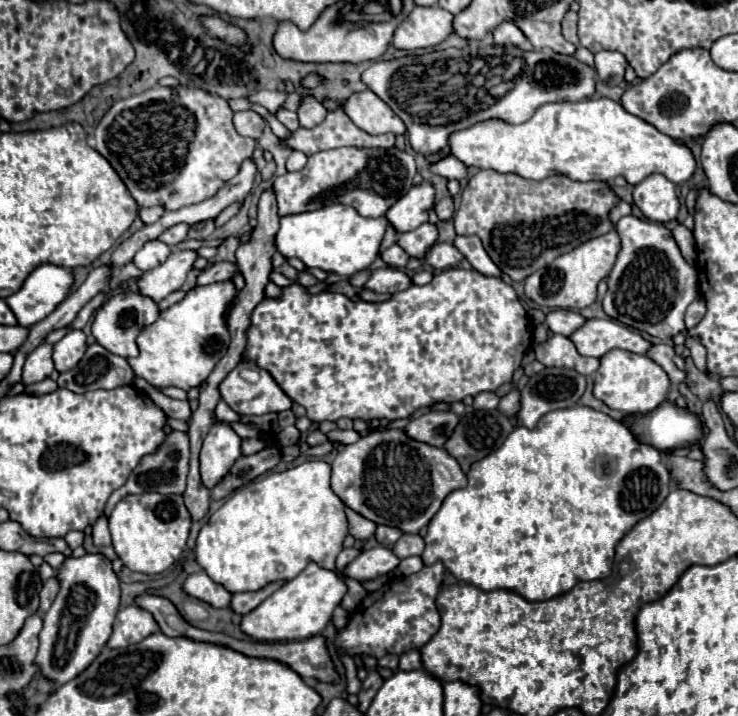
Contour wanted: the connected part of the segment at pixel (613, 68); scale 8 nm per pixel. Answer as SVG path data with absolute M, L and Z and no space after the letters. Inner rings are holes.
M601 50L595 54L595 70L601 82L609 86L621 86L623 84L623 74L625 74L627 60L621 52L611 52L611 50Z

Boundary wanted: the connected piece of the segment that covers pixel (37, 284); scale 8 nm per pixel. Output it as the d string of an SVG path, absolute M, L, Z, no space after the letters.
M41 264L27 276L21 290L11 294L5 302L21 326L33 326L45 320L69 296L73 284L73 270L55 264Z

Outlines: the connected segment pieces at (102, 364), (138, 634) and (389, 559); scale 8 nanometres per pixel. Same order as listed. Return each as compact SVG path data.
M91 344L83 360L69 372L59 374L59 388L83 394L91 390L115 390L135 384L135 372L125 358L111 354L101 344Z
M127 606L119 608L115 624L113 624L113 634L107 642L109 648L123 648L129 644L137 644L139 640L145 640L153 632L157 632L159 626L153 620L153 616L139 606Z
M375 546L371 550L363 550L353 562L345 566L341 572L347 578L353 578L357 582L375 580L379 576L389 574L393 568L397 568L399 558L385 546Z

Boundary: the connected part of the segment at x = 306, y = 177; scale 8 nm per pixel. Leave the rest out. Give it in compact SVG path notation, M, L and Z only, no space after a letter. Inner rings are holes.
M349 146L309 156L309 162L303 170L277 176L273 188L277 194L279 216L309 212L327 204L347 204L353 206L361 216L379 218L385 216L389 206L393 206L411 190L413 178L415 158L405 150Z

